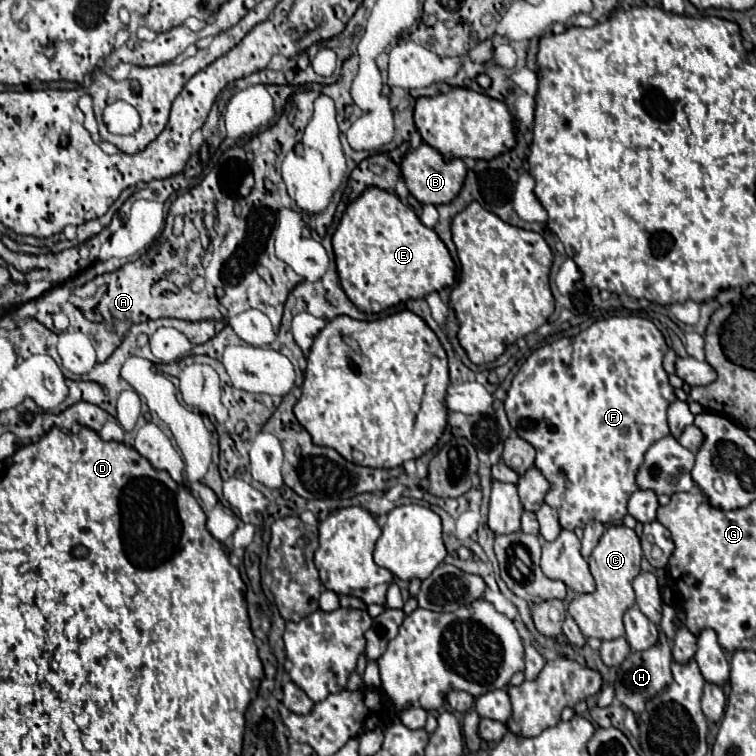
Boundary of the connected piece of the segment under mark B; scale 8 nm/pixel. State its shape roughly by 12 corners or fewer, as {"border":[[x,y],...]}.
{"border":[[422,143],[402,159],[406,187],[420,203],[460,193],[466,163]]}

